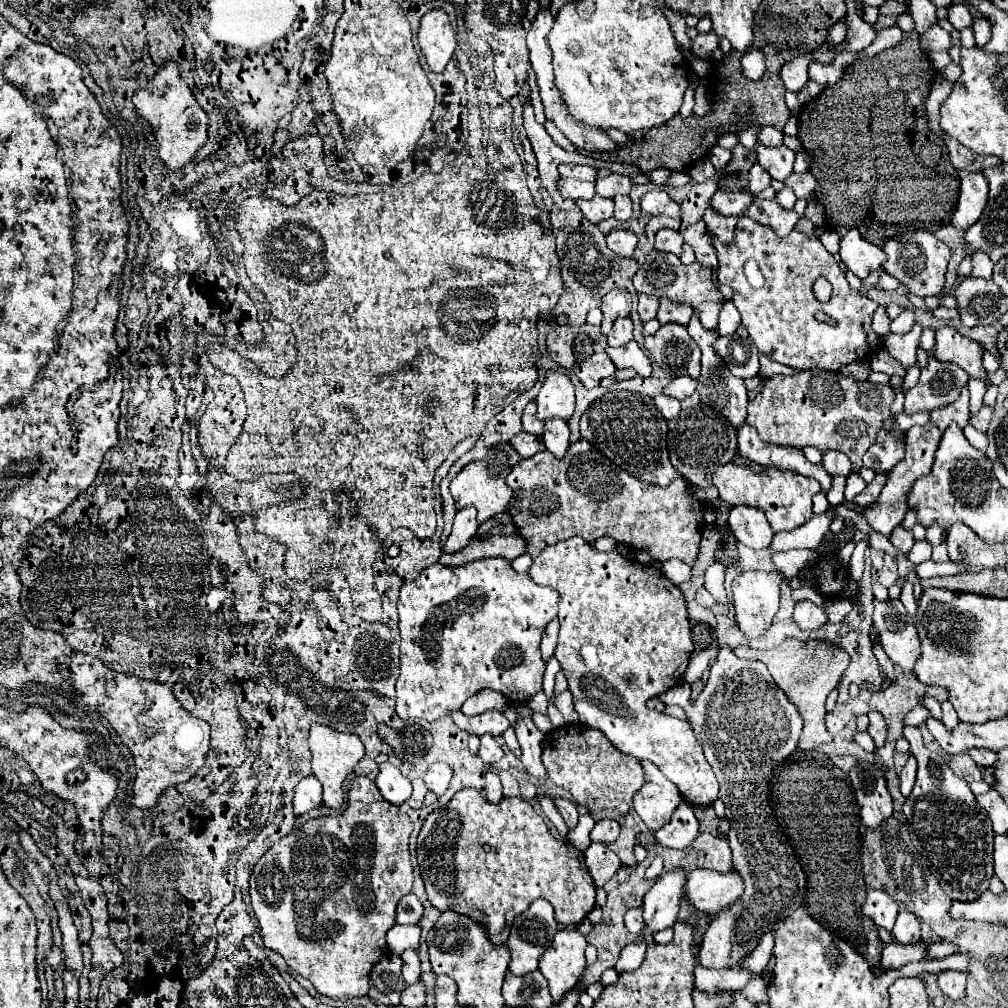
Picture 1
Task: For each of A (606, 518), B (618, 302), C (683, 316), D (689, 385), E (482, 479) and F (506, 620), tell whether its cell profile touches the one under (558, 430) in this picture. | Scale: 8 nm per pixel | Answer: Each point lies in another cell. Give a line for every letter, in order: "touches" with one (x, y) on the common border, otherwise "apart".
A: touches (556, 456)
B: apart
C: apart
D: apart
E: apart
F: apart

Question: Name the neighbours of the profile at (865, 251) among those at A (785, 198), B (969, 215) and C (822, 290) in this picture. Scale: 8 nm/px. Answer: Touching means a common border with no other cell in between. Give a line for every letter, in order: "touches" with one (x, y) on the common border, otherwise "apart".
A: apart
B: apart
C: apart

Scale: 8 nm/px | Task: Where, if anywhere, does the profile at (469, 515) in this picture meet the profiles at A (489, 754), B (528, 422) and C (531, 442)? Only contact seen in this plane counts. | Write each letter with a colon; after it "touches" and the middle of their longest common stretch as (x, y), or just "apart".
A: apart
B: apart
C: apart

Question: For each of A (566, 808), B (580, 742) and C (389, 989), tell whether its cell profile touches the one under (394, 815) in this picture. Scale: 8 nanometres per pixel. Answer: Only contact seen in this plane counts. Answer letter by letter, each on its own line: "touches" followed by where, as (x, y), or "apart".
A: apart
B: apart
C: touches (376, 964)

